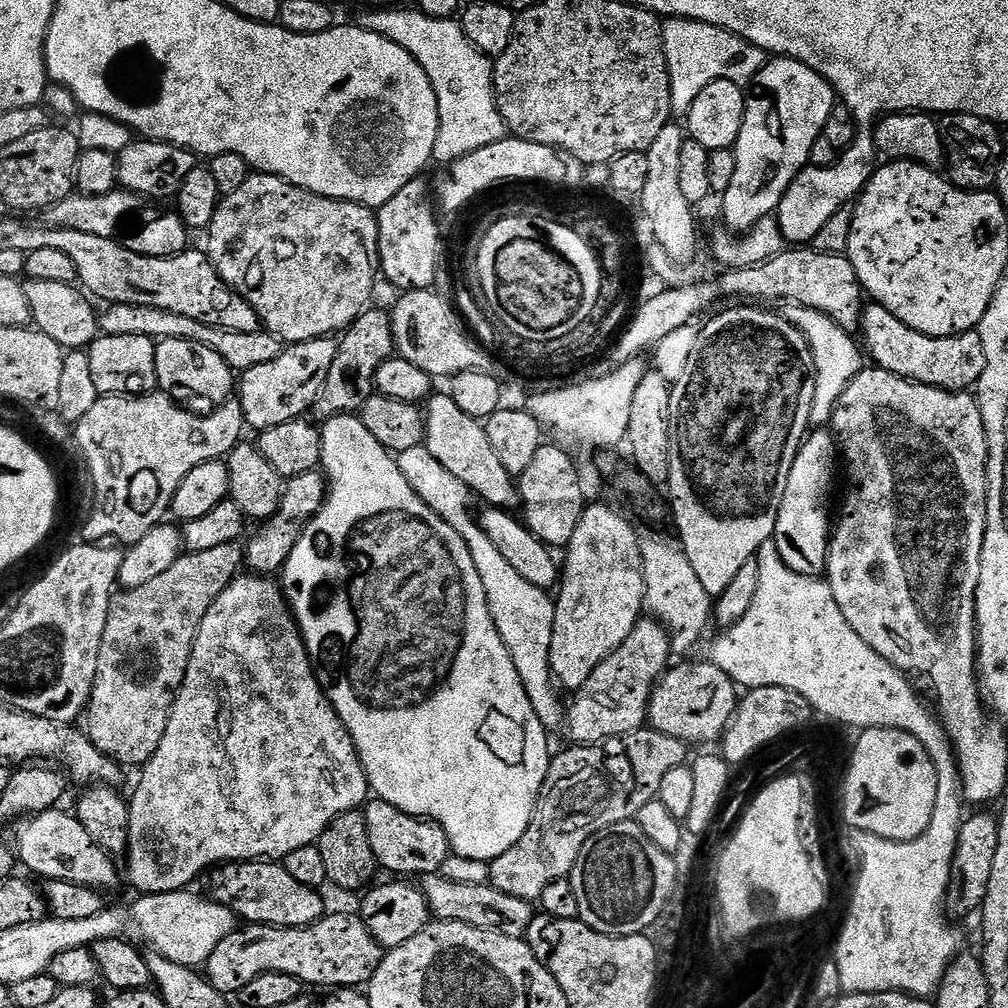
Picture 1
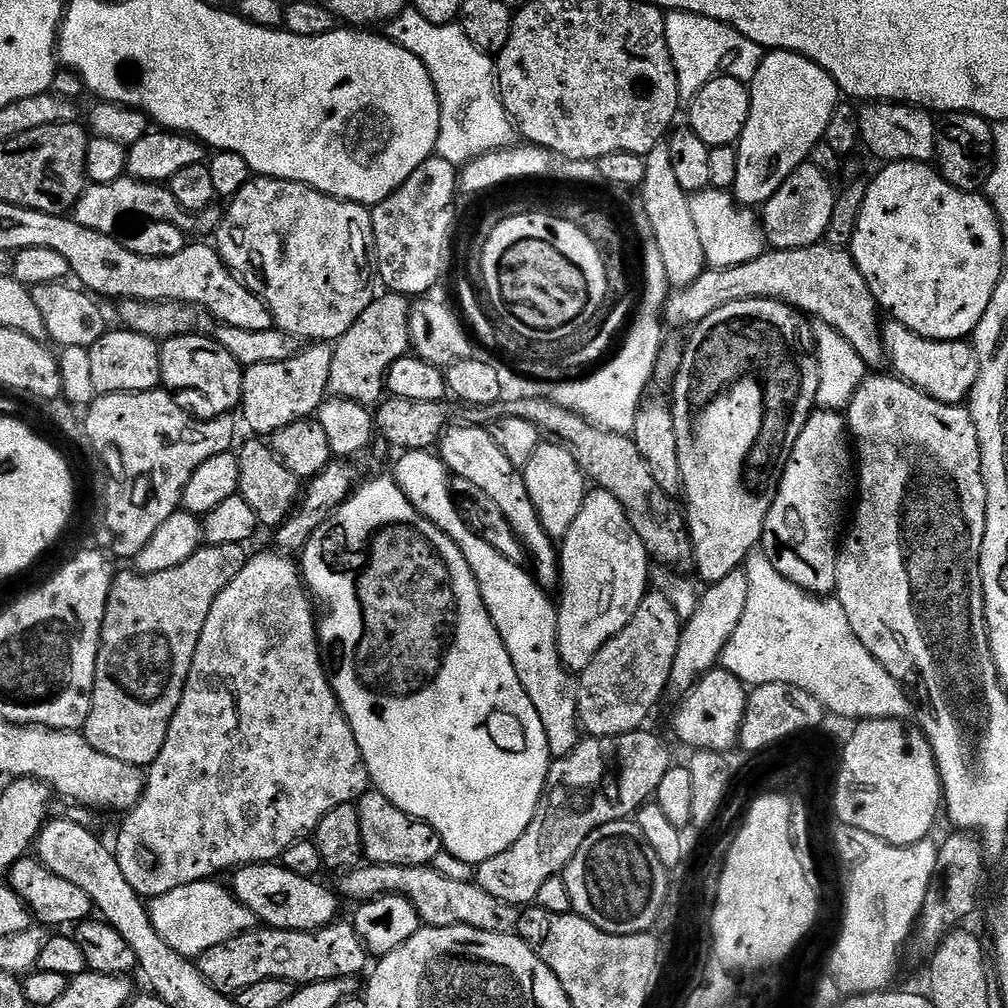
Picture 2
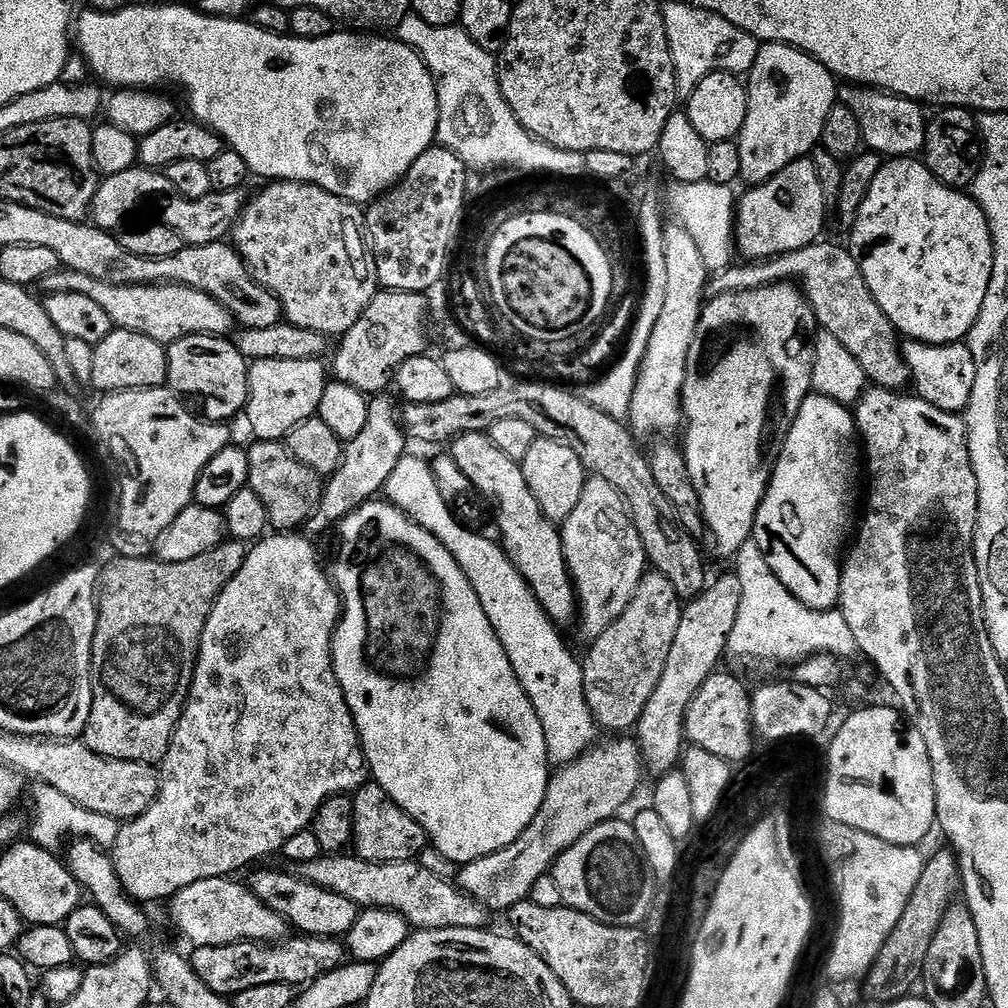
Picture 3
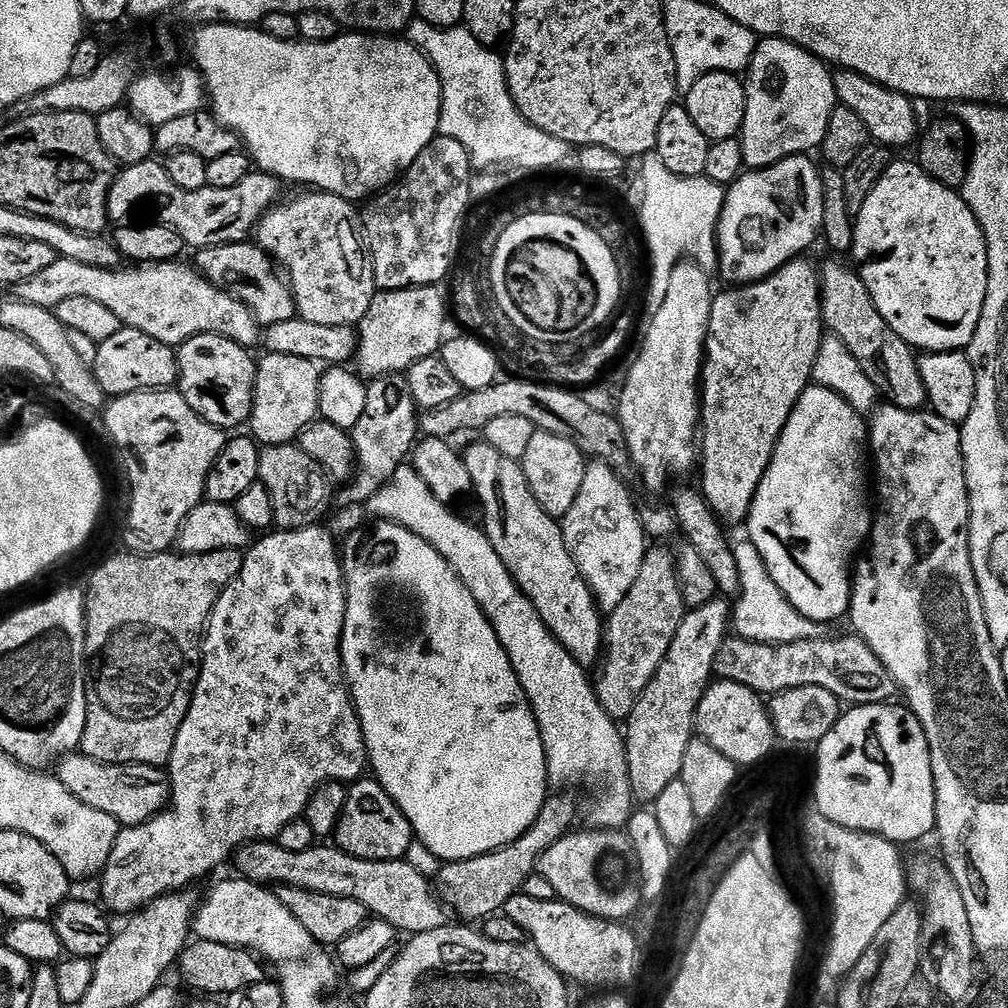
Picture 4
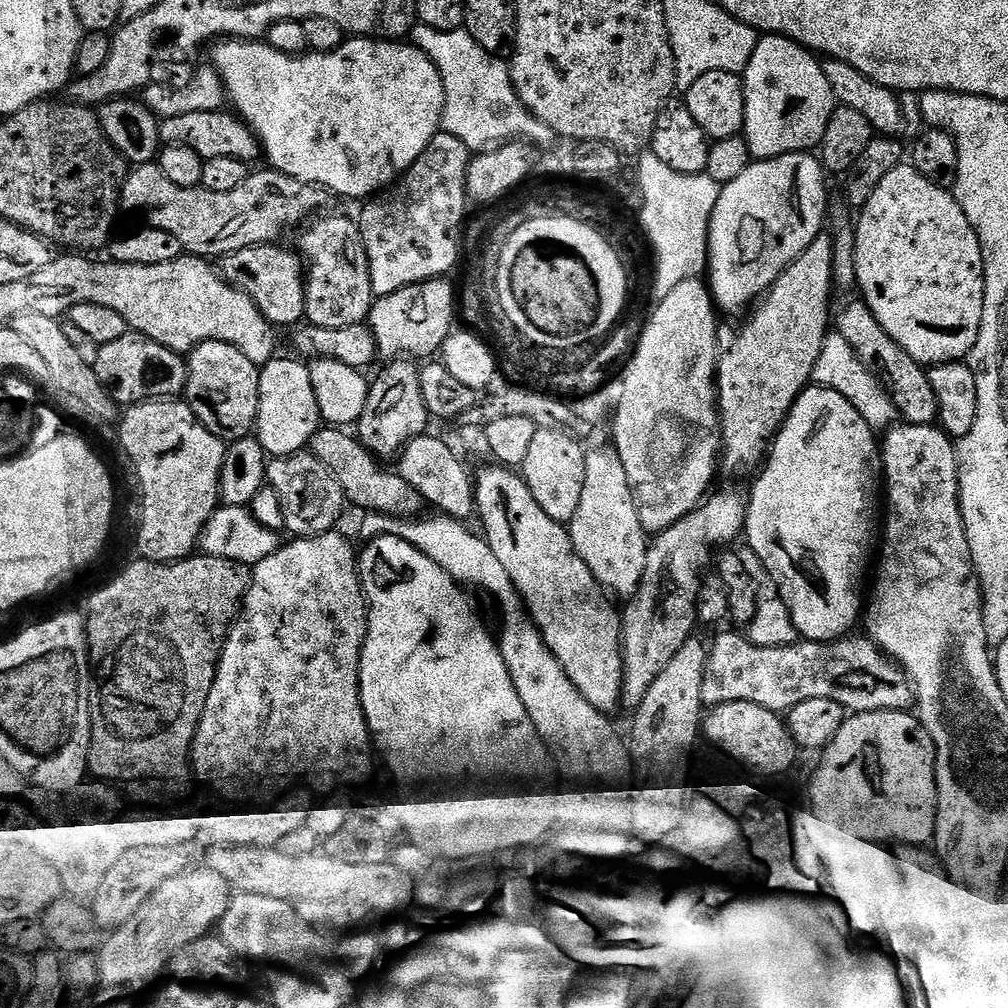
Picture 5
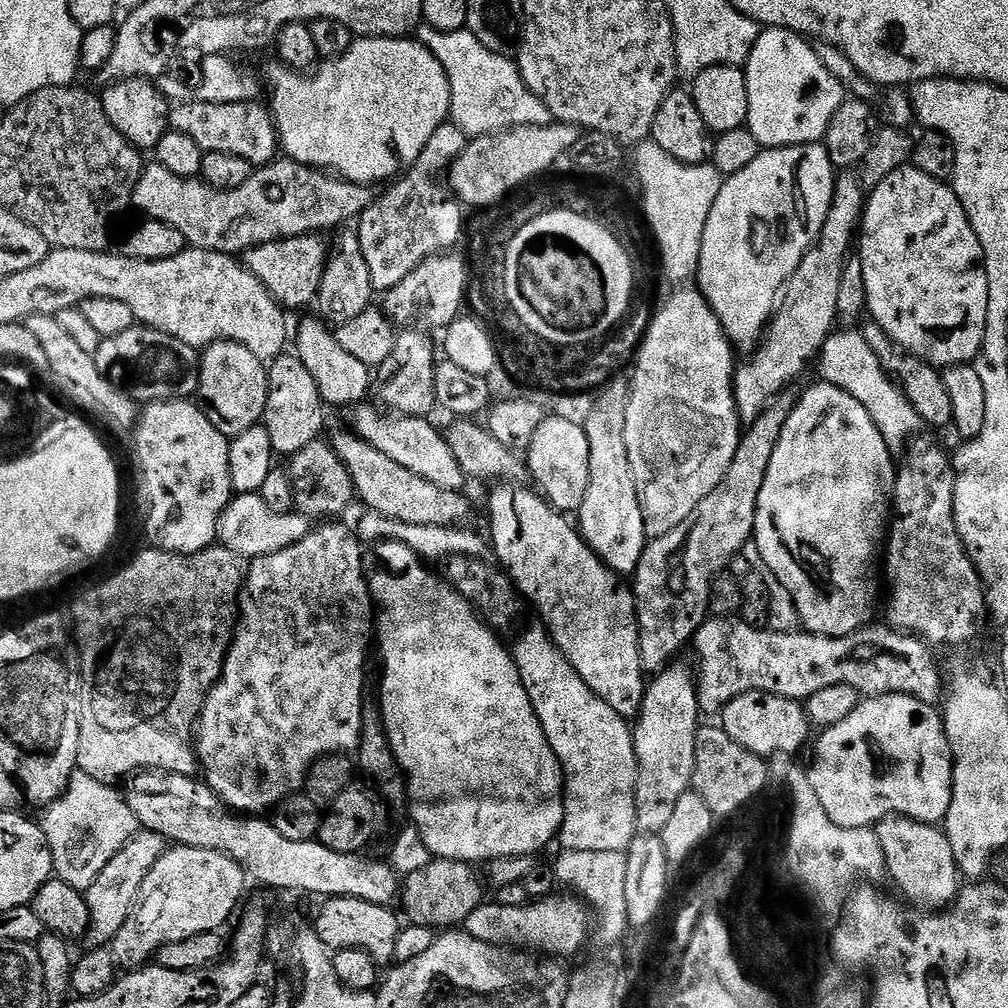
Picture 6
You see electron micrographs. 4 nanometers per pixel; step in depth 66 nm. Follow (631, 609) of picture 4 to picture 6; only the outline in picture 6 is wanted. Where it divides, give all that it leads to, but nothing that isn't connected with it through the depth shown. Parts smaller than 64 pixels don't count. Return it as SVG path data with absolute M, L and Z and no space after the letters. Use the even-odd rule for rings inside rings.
M785 390L765 408L764 413L756 420L751 421L750 426L743 429L740 437L740 445L738 446L738 454L734 454L734 462L730 462L730 470L726 470L726 478L722 478L722 482L718 482L718 486L714 486L714 490L710 490L710 494L706 494L706 498L702 498L702 502L698 502L698 506L686 518L686 522L682 522L678 526L674 526L674 530L670 530L666 534L649 539L644 545L644 553L638 562L634 573L634 591L636 594L636 617L640 623L640 657L644 663L645 673L656 674L673 663L674 658L684 647L689 647L690 641L695 637L697 630L704 625L704 621L709 619L710 594L712 593L712 582L717 576L721 575L731 565L735 556L741 555L745 551L744 547L749 547L750 541L753 539L756 531L756 511L758 510L758 494L762 494L762 482L766 482L766 470L770 470L770 458L774 458L774 446L778 446L778 438L782 438L782 426L786 426L786 418L790 418L790 414L794 410L798 396L792 390Z

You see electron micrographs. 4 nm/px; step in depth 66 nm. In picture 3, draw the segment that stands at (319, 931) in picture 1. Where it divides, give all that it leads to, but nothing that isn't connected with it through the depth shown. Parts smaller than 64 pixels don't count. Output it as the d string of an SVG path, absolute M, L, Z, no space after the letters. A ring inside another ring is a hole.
M293 935L279 942L257 942L243 940L226 946L206 946L196 948L191 953L192 969L208 989L214 994L231 998L250 990L253 986L270 986L270 982L282 982L293 986L303 986L322 978L330 970L339 968L346 960L346 948L339 939L331 935Z

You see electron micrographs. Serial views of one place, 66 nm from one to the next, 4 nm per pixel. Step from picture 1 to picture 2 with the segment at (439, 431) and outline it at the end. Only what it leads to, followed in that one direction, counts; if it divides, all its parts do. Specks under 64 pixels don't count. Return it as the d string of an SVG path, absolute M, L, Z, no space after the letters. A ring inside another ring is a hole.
M484 426L449 427L438 441L438 455L444 461L453 477L465 480L471 487L486 490L486 494L498 505L498 510L506 514L506 520L524 543L530 557L530 568L536 577L536 583L545 590L557 587L560 578L558 548L552 537L546 534L538 514L534 510L534 502L530 502L530 494L526 490L526 482L521 469L516 468L498 450L498 442L494 442L491 431Z

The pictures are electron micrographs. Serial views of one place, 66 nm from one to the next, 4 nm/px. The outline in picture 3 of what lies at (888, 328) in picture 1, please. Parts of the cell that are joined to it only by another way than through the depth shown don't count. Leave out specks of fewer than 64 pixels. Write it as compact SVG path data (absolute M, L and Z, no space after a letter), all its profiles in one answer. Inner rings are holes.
M913 340L903 345L902 351L912 375L910 384L915 395L930 402L930 406L938 406L938 410L943 412L960 414L967 409L976 381L974 354L968 349L967 343L923 344L920 340Z

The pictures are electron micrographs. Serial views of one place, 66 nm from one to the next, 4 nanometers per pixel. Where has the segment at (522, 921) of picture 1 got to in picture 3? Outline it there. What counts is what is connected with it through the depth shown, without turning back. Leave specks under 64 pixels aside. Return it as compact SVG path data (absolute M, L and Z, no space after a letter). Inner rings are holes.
M322 854L314 862L299 865L298 875L314 886L322 886L327 892L346 898L353 906L366 908L388 908L402 914L402 918L413 929L446 930L447 928L489 927L488 909L474 898L470 898L452 880L430 874L426 866L415 859L389 864L371 864L355 854Z

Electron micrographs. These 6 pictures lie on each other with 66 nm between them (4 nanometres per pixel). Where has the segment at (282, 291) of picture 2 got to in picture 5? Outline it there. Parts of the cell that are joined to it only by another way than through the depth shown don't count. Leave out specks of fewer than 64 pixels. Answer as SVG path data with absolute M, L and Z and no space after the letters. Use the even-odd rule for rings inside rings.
M323 216L313 219L303 229L305 232L301 234L298 245L298 251L307 265L304 282L307 323L319 328L341 328L365 323L374 297L359 223L348 216Z

